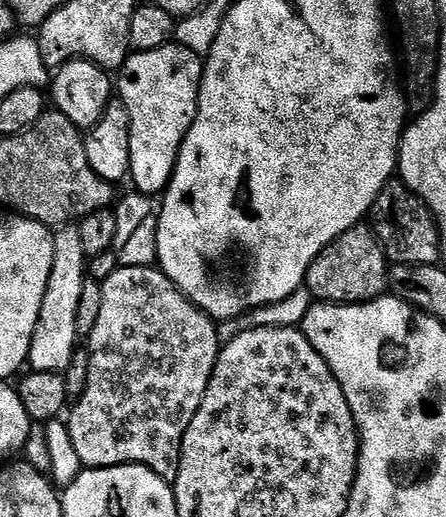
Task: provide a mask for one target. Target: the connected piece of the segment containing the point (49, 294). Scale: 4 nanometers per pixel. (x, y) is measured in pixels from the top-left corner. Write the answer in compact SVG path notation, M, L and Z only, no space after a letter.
M77 225L61 227L54 234L52 272L48 276L48 288L44 292L44 304L40 304L40 316L36 320L36 332L32 332L28 366L31 371L62 374L70 367L74 351L79 349L80 335L76 328L76 308L80 305L80 292L88 280L88 259L84 244L80 244Z

